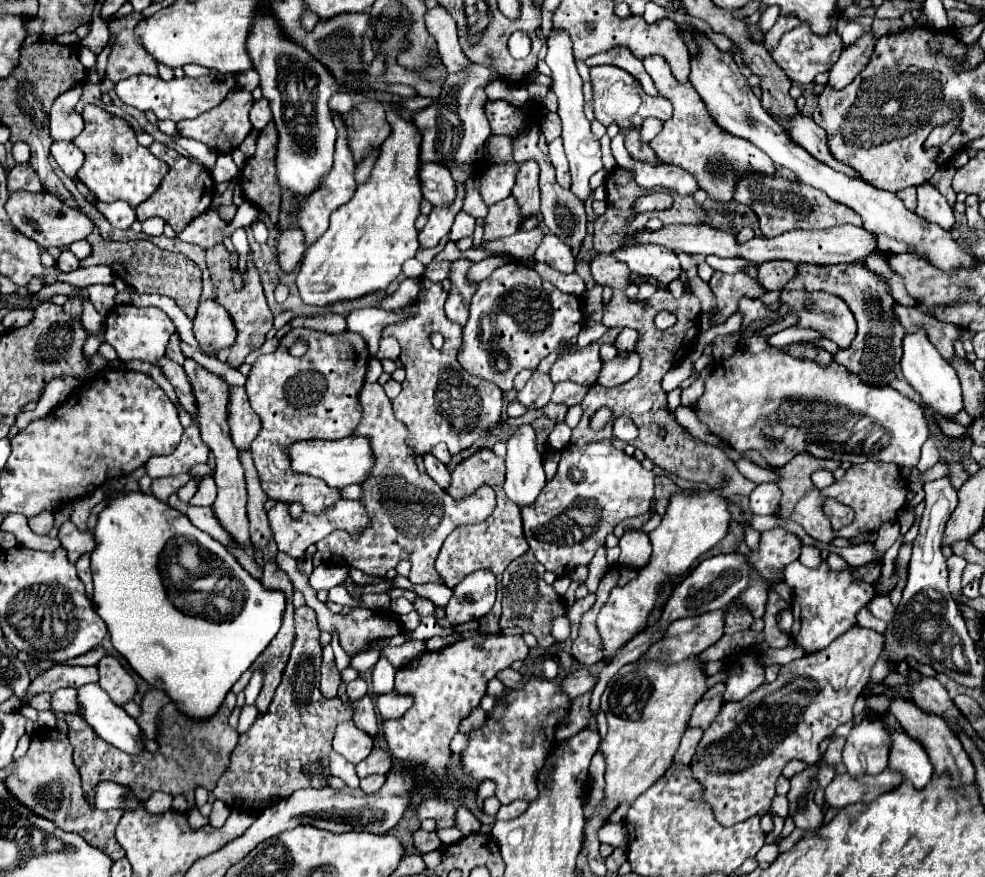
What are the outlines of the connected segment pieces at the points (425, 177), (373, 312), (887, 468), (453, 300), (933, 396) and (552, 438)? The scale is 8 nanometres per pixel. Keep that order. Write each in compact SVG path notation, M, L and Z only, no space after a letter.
M421 165L421 185L423 185L423 197L433 207L449 207L457 197L457 183L451 177L449 169L443 169L443 165Z
M365 307L365 309L353 309L347 315L347 327L351 331L363 333L367 339L367 347L371 349L371 355L375 355L381 339L381 329L383 325L389 325L389 321L399 321L405 315L409 315L411 307L399 309L399 311L383 311L375 307Z
M867 461L863 465L853 465L851 469L847 469L845 477L841 481L829 485L827 489L823 489L823 491L819 491L819 489L809 491L797 503L797 511L799 513L809 513L809 515L821 513L821 505L823 505L825 497L837 499L837 501L853 507L855 519L853 519L851 525L839 529L835 535L843 537L843 539L853 539L853 537L863 535L863 533L875 533L883 523L893 521L899 515L899 511L905 507L907 493L909 493L907 481L901 477L901 471L899 471L897 465L879 463L879 461Z
M459 259L453 263L453 271L451 271L453 289L449 291L449 299L445 303L445 313L447 313L447 319L459 323L461 327L465 327L465 323L469 319L469 303L477 291L477 283L471 283L467 279L467 273L473 265L475 263L469 259Z
M919 329L915 333L909 333L903 339L903 357L901 357L901 369L907 379L907 383L923 397L923 401L937 411L941 417L953 417L963 409L963 399L961 399L961 385L955 369L943 361L939 351L931 345L927 331Z
M557 423L555 429L549 433L549 443L553 449L561 451L567 443L571 443L571 427L567 427L565 423Z

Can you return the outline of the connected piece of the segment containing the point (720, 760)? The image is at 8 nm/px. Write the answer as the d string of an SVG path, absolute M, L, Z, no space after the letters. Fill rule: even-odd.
M853 625L849 631L839 635L827 649L821 649L819 653L811 653L811 657L805 655L781 667L777 679L771 685L763 685L763 689L759 687L755 693L751 693L751 697L745 697L739 703L723 705L721 715L705 729L705 735L699 741L697 753L691 761L693 773L699 777L699 781L703 781L707 789L705 797L707 801L711 801L715 809L715 817L721 825L729 827L761 811L767 811L775 797L775 781L791 759L803 759L805 763L817 763L821 759L819 743L825 737L833 735L833 731L839 725L853 719L855 699L865 689L869 673L875 661L881 657L883 647L885 647L883 633L877 633L875 629ZM761 691L767 691L767 695L775 691L775 699L761 701L763 699Z

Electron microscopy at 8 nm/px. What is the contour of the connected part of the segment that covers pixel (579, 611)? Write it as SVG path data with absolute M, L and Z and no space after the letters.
M589 593L587 597L577 600L567 614L571 626L570 640L573 641L578 637L581 617L594 604L595 599L596 594Z

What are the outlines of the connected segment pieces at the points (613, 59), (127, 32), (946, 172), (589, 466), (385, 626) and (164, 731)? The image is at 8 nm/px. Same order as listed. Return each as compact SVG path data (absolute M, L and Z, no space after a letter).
M611 49L611 53L603 53L603 55L593 55L585 61L587 67L595 67L595 65L615 65L625 69L627 73L631 73L635 79L639 79L641 87L645 93L649 95L657 95L657 89L651 81L651 77L645 73L643 63L629 51L629 49Z
M131 13L127 17L111 15L107 19L109 33L115 35L115 45L111 47L107 61L107 79L113 83L129 79L133 75L157 75L155 59L145 51L145 47L135 37L135 27L143 19L143 13Z
M949 165L947 169L941 169L941 173L935 173L935 177L931 179L931 185L935 185L943 195L945 199L953 205L955 203L955 191L951 189L951 179L955 175L955 169Z
M595 441L581 447L567 445L561 451L553 483L549 481L537 497L537 507L521 509L523 531L535 559L557 577L565 577L579 565L589 565L615 525L649 511L653 479L653 471L643 469L635 457L615 449L609 441Z
M279 551L275 563L277 563L277 567L279 567L283 573L289 575L293 587L303 593L305 603L315 609L319 629L328 633L336 631L339 634L340 645L349 656L365 652L367 650L367 643L373 641L373 639L392 637L401 633L401 623L395 621L395 617L393 617L391 613L389 613L389 615L381 615L381 613L375 613L375 611L371 611L371 609L353 609L353 611L349 611L345 617L343 617L343 615L333 615L333 613L327 609L327 605L321 603L321 601L315 597L317 591L311 589L309 579L297 571L297 561L295 561L293 557L289 557L289 555L285 555L285 553Z
M229 691L225 701L221 703L219 711L203 721L195 721L195 719L189 719L187 715L181 713L181 709L175 705L175 703L167 703L163 707L163 713L161 713L161 733L159 733L159 751L157 753L141 753L141 755L127 755L119 749L115 749L113 745L109 745L107 741L103 741L99 735L95 735L95 731L91 729L91 725L87 721L83 721L77 713L73 715L67 715L67 725L69 725L69 741L75 749L75 765L81 773L81 779L83 779L83 791L89 795L91 799L91 805L93 805L93 797L91 797L91 789L95 787L97 781L115 781L115 783L123 783L125 787L131 787L133 793L139 797L139 799L149 799L155 791L165 791L165 793L171 793L171 795L179 795L183 793L189 801L189 807L193 805L193 789L197 785L205 787L211 791L211 787L217 785L219 777L227 771L227 765L229 765L229 757L233 753L233 749L237 745L237 739L239 739L239 733L235 729L229 727L227 719L231 715L235 707L235 693Z

